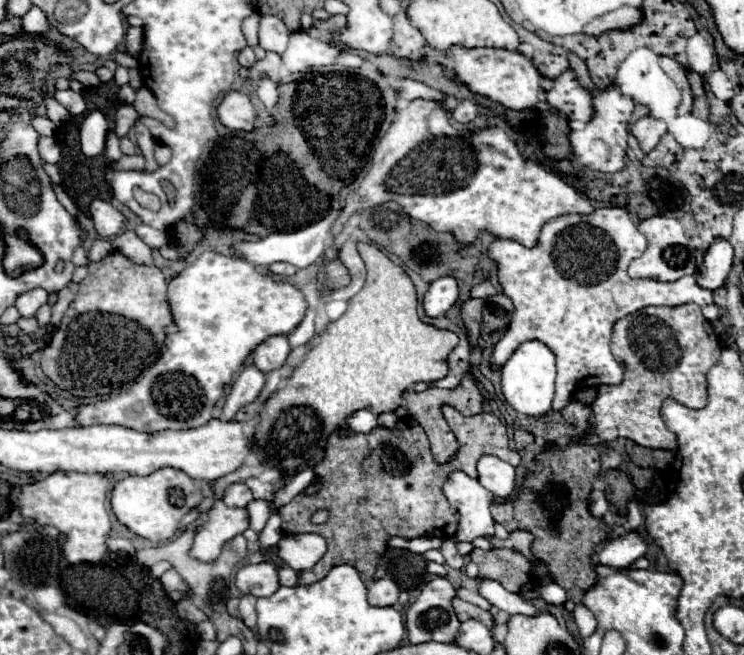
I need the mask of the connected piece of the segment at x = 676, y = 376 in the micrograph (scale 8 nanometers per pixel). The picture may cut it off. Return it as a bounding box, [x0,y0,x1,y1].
[592,304,720,450]

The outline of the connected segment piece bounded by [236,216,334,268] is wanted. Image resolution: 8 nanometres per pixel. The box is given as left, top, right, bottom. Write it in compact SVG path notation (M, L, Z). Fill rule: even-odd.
M328 216L326 220L320 220L312 226L306 226L302 230L296 232L278 232L278 234L270 234L264 240L258 242L240 242L236 244L236 250L252 264L256 266L270 266L272 262L290 262L296 268L306 268L310 264L314 264L318 260L318 256L326 250L326 244L330 244L330 226L334 216Z

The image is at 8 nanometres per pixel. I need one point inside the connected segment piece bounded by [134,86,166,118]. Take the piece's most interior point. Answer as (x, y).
(144, 102)

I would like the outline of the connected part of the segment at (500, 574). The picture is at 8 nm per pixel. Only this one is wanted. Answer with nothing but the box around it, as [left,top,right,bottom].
[470,548,534,592]

